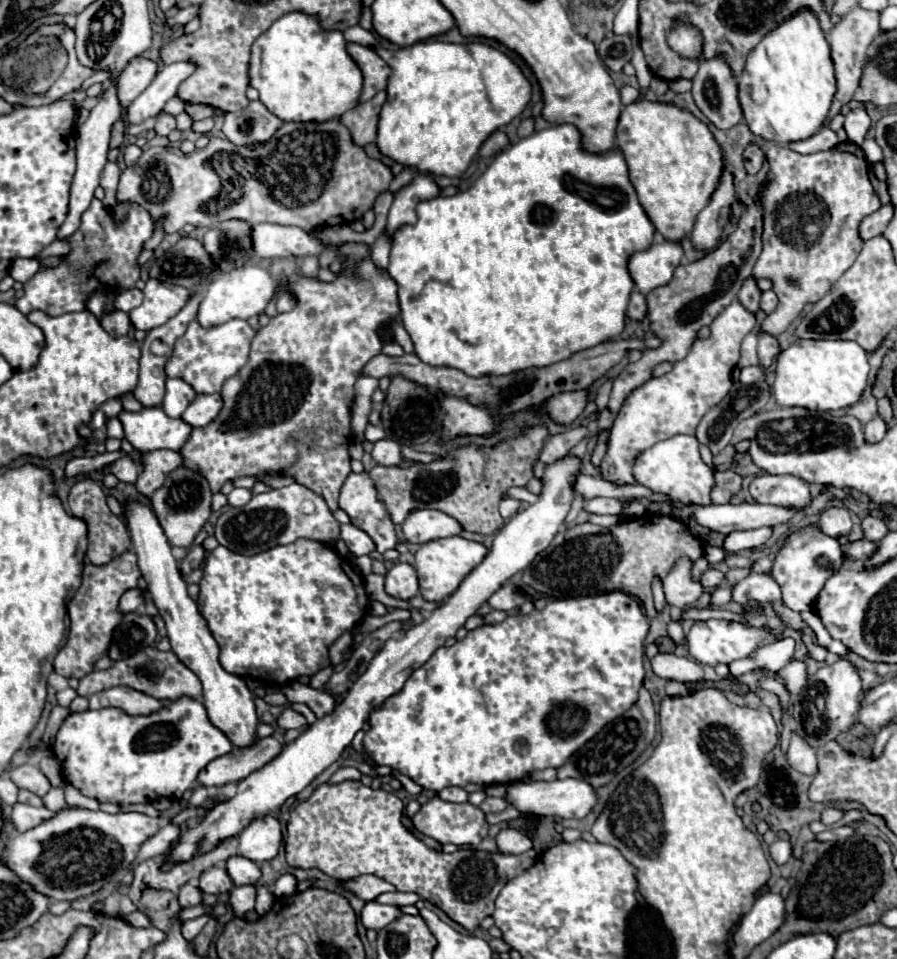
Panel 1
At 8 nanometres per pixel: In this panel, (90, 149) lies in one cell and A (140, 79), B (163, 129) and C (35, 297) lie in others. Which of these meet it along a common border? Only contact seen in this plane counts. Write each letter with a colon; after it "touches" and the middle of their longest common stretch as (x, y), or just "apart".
A: touches (118, 99)
B: apart
C: touches (81, 219)

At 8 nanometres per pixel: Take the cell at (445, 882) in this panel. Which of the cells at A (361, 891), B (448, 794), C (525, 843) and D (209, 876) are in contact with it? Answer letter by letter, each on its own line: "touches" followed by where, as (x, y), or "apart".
A: touches (373, 875)
B: apart
C: touches (514, 853)
D: apart

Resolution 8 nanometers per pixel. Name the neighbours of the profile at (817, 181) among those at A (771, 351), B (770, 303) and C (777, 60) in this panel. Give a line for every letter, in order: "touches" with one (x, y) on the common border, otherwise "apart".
A: touches (770, 335)
B: touches (777, 304)
C: touches (778, 144)

